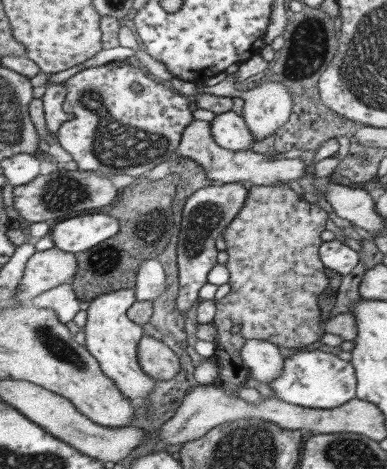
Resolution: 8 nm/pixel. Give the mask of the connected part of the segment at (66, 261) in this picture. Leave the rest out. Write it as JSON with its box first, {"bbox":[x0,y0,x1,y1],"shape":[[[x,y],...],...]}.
{"bbox":[17,247,77,304],"shape":[[[52,247],[44,252],[33,252],[27,259],[17,291],[18,302],[30,304],[33,297],[55,286],[72,281],[77,271],[76,255]]]}

